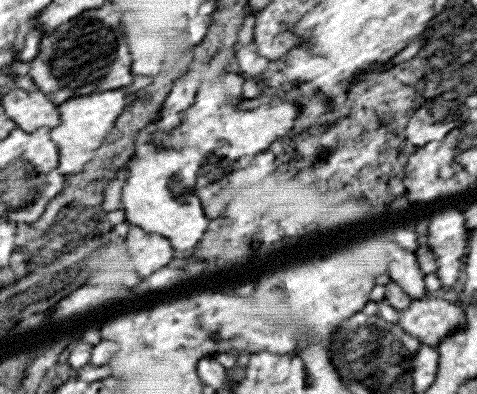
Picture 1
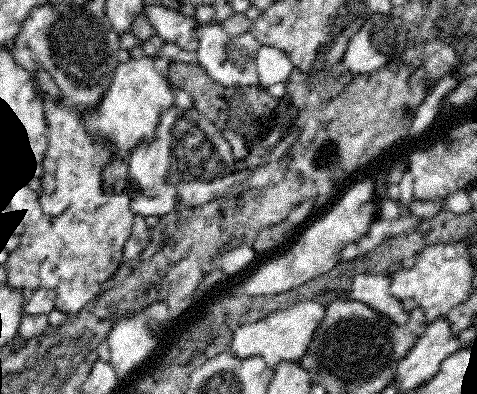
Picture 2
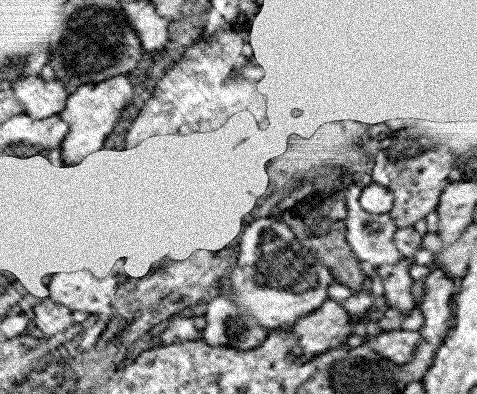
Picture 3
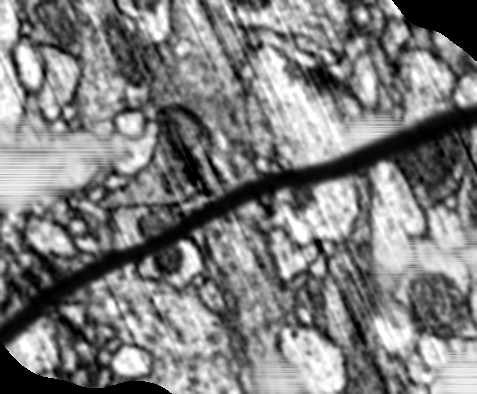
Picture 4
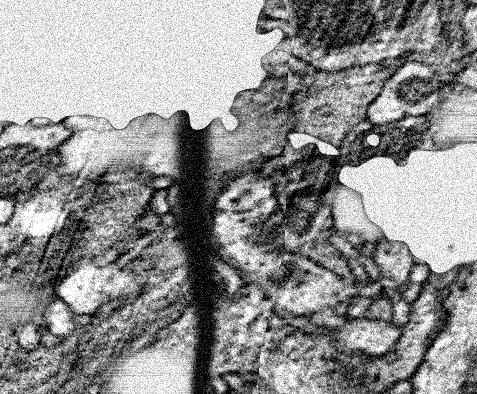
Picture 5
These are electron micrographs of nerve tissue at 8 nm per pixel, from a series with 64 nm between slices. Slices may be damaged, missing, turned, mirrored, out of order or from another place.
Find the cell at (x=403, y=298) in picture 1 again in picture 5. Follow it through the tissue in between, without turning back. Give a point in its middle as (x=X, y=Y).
(x=379, y=311)

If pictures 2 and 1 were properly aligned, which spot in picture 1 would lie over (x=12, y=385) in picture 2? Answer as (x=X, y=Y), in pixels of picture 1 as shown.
(x=15, y=372)

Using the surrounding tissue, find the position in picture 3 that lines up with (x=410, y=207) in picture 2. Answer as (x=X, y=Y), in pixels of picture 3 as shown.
(x=244, y=5)

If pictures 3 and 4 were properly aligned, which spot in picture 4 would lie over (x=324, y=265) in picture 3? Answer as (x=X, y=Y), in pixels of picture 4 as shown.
(x=141, y=206)

